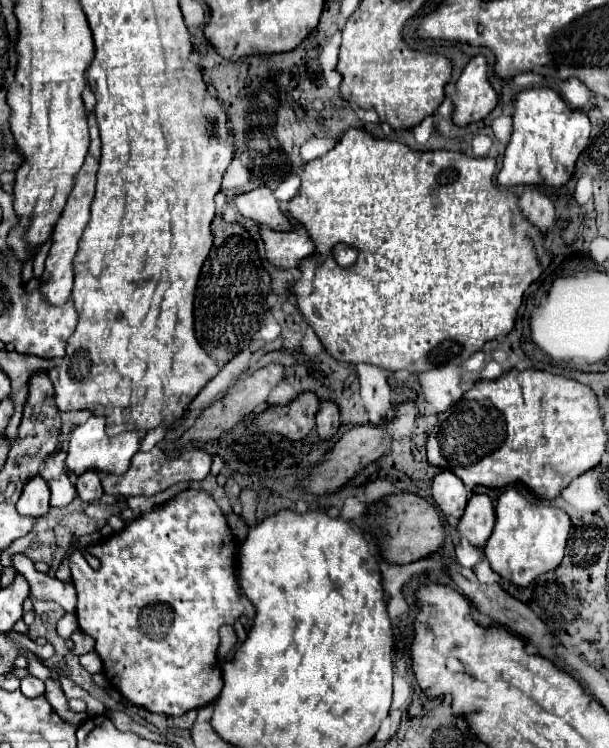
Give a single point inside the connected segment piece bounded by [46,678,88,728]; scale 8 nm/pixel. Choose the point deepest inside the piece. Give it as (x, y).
(56, 697)

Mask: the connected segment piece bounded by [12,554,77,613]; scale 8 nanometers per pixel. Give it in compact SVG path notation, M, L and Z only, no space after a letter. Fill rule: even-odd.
M12 554L12 562L14 562L14 568L28 580L36 598L55 601L69 613L75 612L77 596L73 584L60 582L58 578L50 578L38 572L34 564L22 554Z

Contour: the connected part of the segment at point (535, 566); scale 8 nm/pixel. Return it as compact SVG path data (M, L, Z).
M506 488L496 502L496 524L484 546L484 554L498 576L514 582L516 586L528 586L534 578L554 570L562 562L568 532L570 518L564 510L534 504L516 488Z

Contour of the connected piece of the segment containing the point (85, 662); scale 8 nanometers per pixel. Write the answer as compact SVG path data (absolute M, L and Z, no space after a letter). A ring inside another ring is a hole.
M94 650L80 656L79 661L82 667L91 674L99 673L102 671L102 660Z

